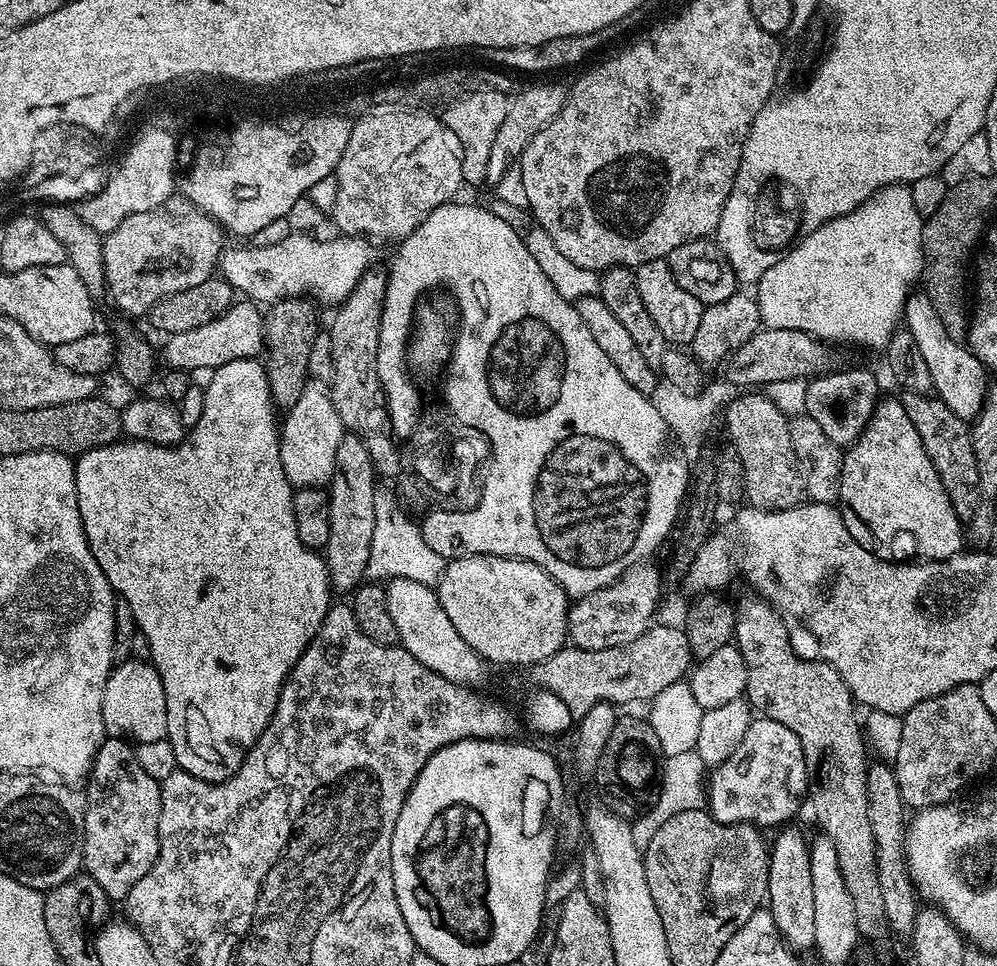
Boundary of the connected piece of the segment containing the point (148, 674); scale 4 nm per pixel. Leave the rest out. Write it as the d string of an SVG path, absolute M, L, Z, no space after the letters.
M129 658L113 667L102 694L102 718L105 729L118 730L121 737L136 744L158 742L167 737L166 694L162 690L162 678L158 678L151 662Z

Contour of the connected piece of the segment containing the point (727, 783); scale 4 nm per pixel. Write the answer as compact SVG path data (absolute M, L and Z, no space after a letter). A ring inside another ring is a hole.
M767 718L753 719L738 750L711 769L706 780L707 811L723 824L755 824L764 830L775 829L791 821L788 819L807 796L808 771L798 734L786 730L782 722Z

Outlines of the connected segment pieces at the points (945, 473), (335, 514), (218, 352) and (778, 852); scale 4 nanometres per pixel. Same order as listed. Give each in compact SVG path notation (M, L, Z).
M904 392L902 399L906 414L910 414L910 422L914 422L914 430L918 430L922 446L926 446L926 454L930 454L930 462L934 462L934 470L938 470L938 478L958 518L962 522L970 522L974 518L974 510L978 510L980 505L980 462L976 458L977 448L972 445L969 425L935 395Z
M345 434L338 442L334 474L326 485L330 502L330 538L326 549L328 577L337 593L351 593L365 579L370 562L370 538L374 538L374 494L378 487L376 467L363 438Z
M244 298L233 303L214 322L206 322L206 326L194 326L194 330L182 330L182 334L171 334L164 344L162 360L168 363L169 369L183 368L189 374L197 374L203 368L215 370L226 366L226 362L250 360L259 357L265 351L264 317L261 309L253 301Z
M784 826L770 840L768 853L768 894L766 907L780 931L780 937L793 950L811 949L814 938L814 881L810 875L810 842L792 826Z

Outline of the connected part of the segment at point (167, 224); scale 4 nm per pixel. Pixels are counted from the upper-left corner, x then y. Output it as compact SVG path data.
M173 194L169 200L162 202L162 206L146 210L146 214L130 214L126 222L121 222L113 232L103 237L106 296L112 299L112 304L118 311L125 312L128 316L143 317L151 312L152 307L162 298L182 290L190 290L213 279L220 257L226 251L224 239L224 229L183 194Z

